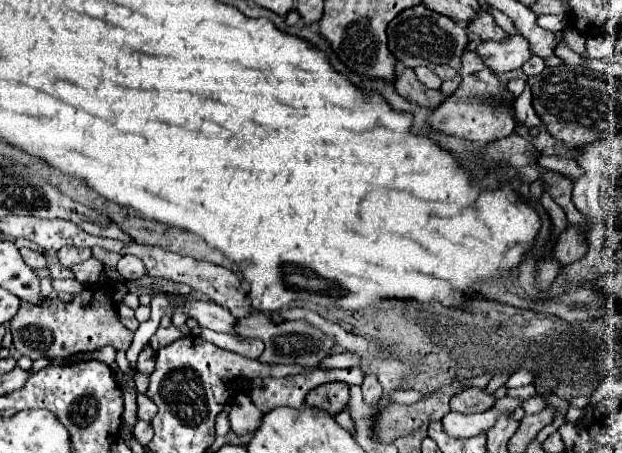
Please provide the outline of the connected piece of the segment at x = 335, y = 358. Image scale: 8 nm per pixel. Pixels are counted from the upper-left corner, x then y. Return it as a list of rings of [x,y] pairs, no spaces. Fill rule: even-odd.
[[[342,352],[342,354],[328,354],[328,358],[324,358],[324,362],[320,364],[320,368],[350,368],[356,366],[360,360],[354,354]]]

